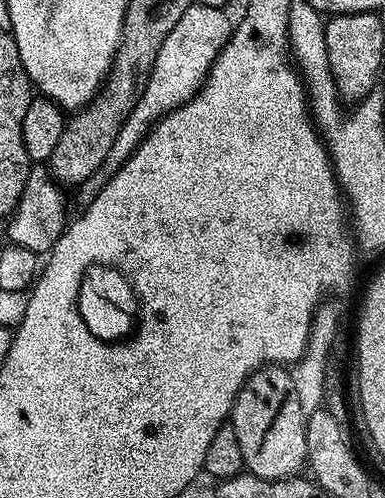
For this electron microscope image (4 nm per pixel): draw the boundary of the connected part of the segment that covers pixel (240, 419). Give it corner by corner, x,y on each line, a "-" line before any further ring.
267,364
251,373
233,400
231,423
243,450
243,462
248,475
264,480
287,480
306,467
306,413
301,411
295,394
292,371
280,364

